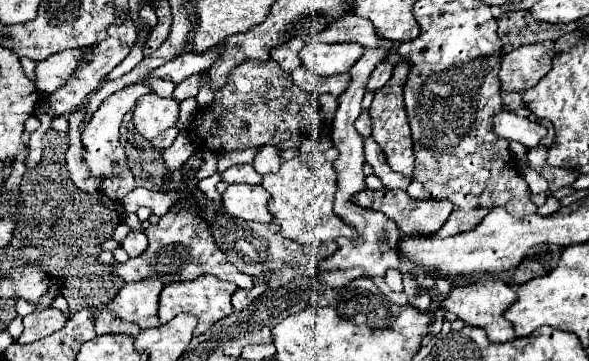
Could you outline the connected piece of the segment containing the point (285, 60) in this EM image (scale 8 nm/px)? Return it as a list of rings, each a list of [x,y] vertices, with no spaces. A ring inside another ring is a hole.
[[[297,37],[293,41],[289,41],[287,45],[281,45],[277,49],[271,51],[271,59],[277,61],[281,65],[283,71],[291,73],[293,69],[297,69],[301,65],[301,59],[299,59],[299,51],[303,49],[303,45],[309,43],[309,37]]]

